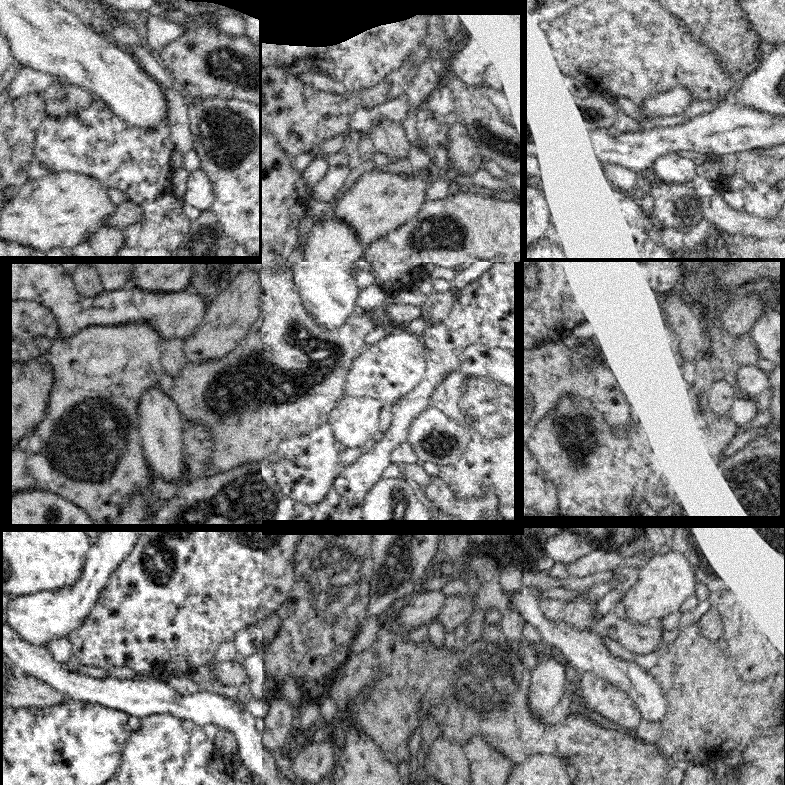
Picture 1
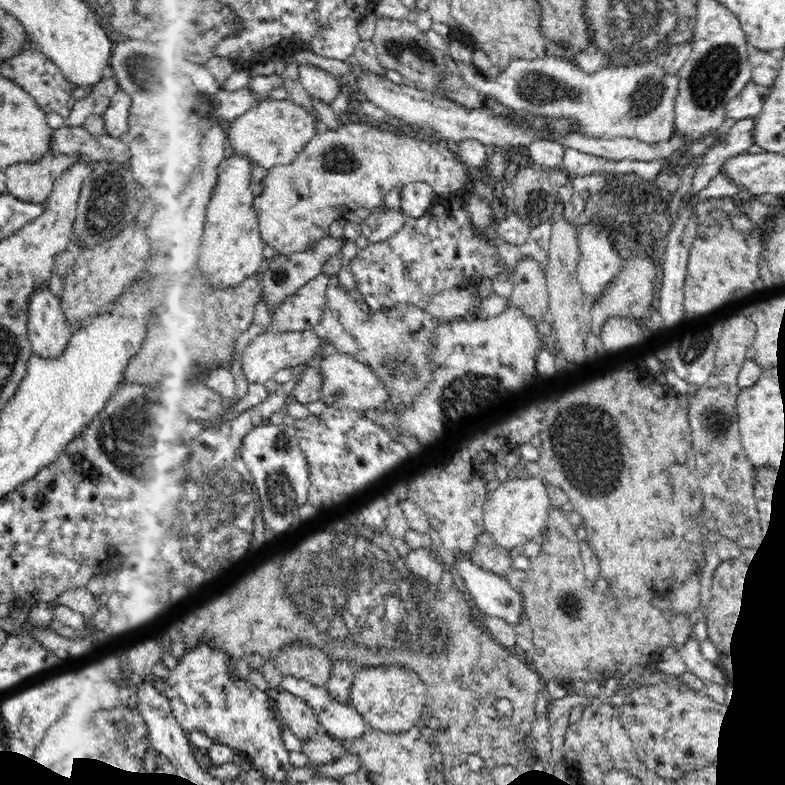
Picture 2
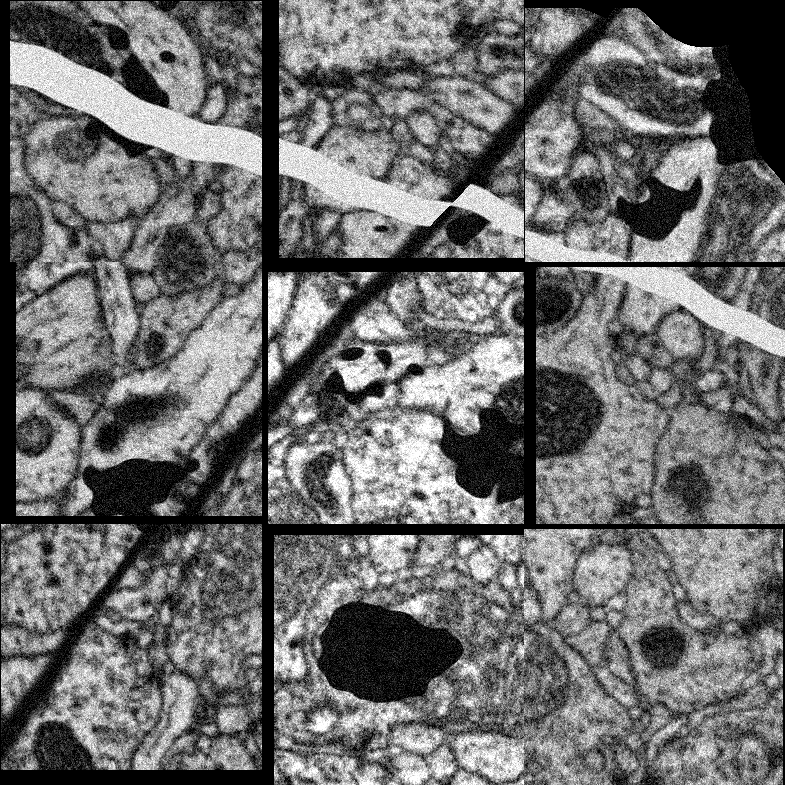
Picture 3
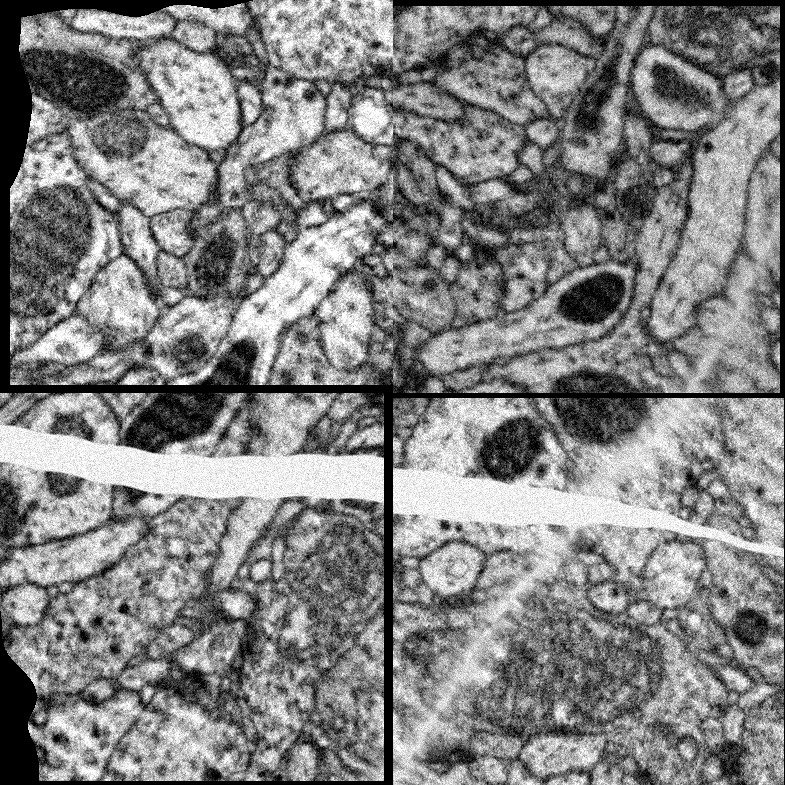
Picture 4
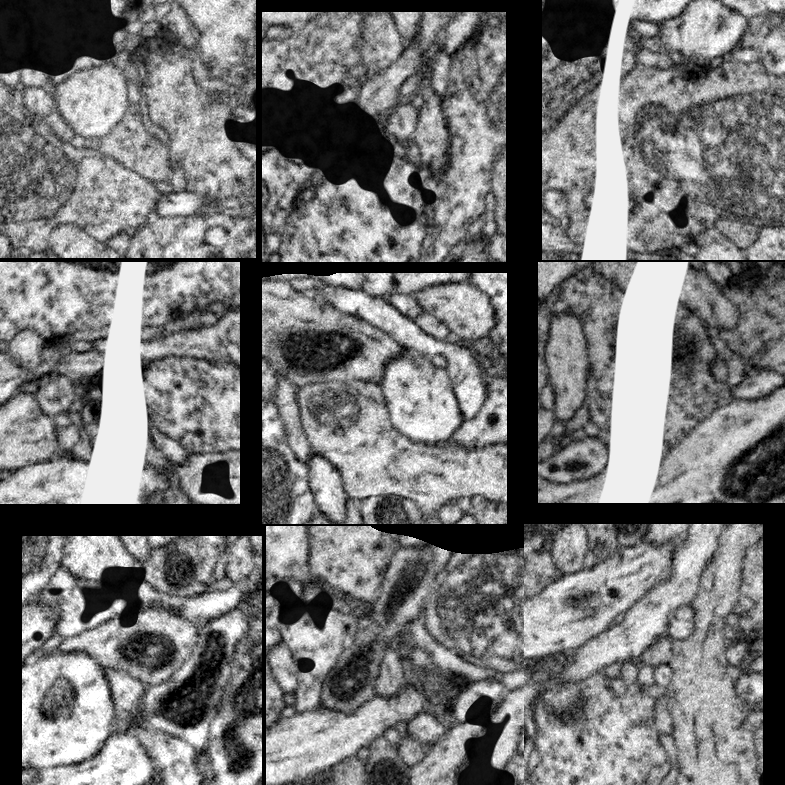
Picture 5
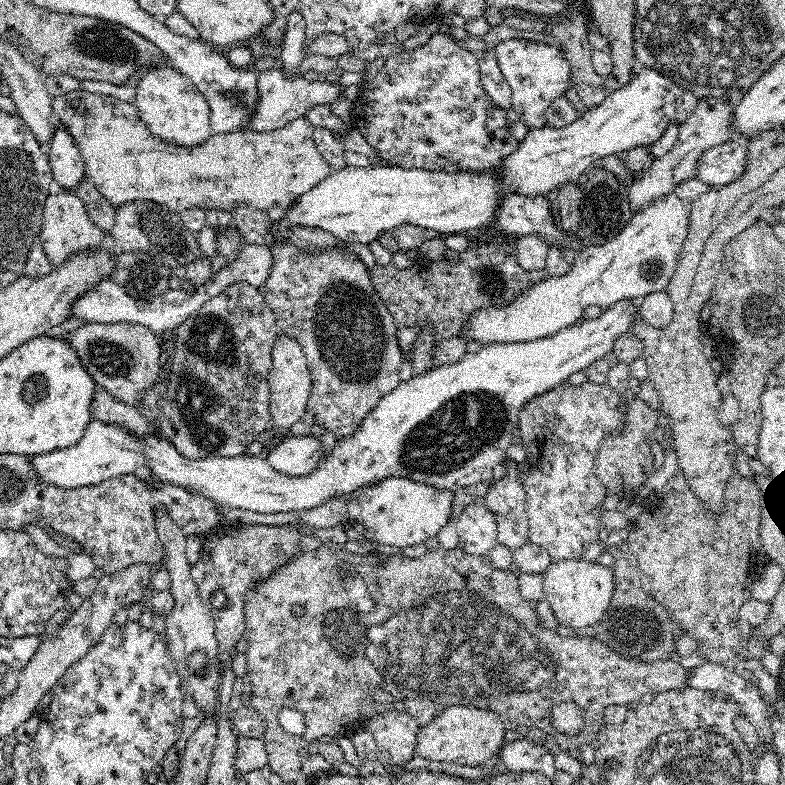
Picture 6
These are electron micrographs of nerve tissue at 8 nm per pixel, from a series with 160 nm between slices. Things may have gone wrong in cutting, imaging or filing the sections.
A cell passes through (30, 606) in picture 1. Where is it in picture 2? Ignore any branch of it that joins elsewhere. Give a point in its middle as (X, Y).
(59, 397)

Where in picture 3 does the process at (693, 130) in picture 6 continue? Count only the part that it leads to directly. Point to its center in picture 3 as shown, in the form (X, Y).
(565, 420)

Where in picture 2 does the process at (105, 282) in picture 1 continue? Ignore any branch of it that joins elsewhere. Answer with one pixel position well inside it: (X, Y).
(31, 182)

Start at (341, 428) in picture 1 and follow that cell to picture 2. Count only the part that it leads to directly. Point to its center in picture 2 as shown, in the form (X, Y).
(265, 355)

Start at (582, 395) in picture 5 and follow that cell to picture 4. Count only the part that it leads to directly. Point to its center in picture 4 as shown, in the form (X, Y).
(346, 316)

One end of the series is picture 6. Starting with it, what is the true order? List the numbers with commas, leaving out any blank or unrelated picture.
6, 5, 4, 3, 2, 1

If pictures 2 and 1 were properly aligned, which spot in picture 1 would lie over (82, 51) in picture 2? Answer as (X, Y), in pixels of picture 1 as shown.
(161, 122)

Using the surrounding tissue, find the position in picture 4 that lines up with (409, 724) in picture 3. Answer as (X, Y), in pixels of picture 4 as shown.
(485, 734)

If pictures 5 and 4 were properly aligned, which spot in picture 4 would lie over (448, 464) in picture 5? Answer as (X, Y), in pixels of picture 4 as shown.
(246, 171)

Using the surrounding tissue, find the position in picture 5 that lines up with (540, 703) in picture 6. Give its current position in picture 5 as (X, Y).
(39, 218)

